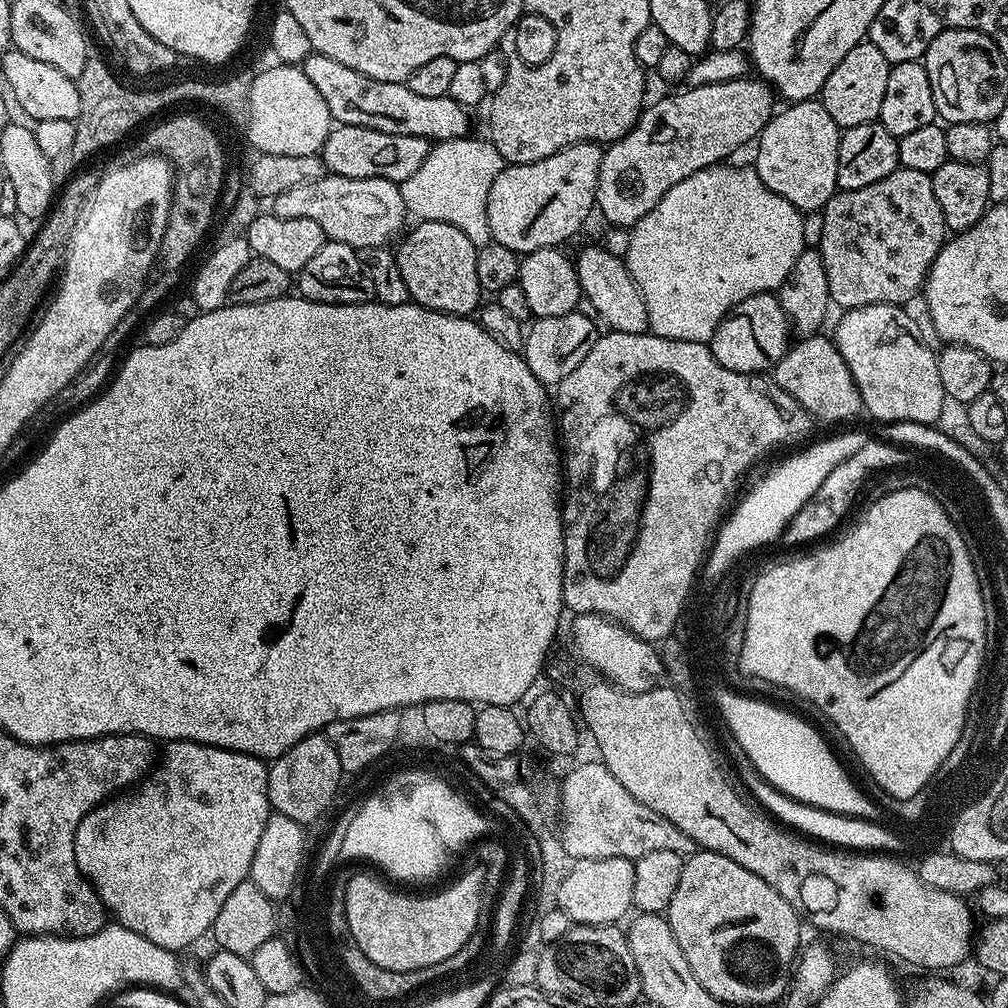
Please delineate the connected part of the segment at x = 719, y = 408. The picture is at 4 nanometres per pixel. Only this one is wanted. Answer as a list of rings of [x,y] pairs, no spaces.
[[[608,330],[608,331],[605,331],[605,332],[604,332],[604,333],[603,333],[603,334],[600,334],[600,335],[597,335],[597,338],[596,338],[596,341],[595,341],[595,342],[594,342],[594,346],[590,346],[590,354],[586,354],[586,358],[582,358],[582,363],[581,363],[581,364],[580,364],[580,365],[579,365],[579,366],[577,366],[577,368],[575,368],[575,369],[574,369],[574,370],[573,370],[573,371],[572,371],[572,372],[571,372],[571,373],[570,373],[570,374],[566,374],[566,378],[562,378],[562,382],[561,382],[561,383],[560,383],[560,384],[558,384],[558,385],[555,385],[555,388],[554,388],[554,408],[555,408],[555,411],[556,411],[556,412],[557,412],[557,413],[558,413],[558,440],[559,440],[559,443],[560,443],[560,444],[561,444],[561,445],[562,445],[562,472],[563,472],[563,475],[564,475],[564,476],[565,476],[565,477],[566,477],[566,499],[565,499],[565,500],[564,500],[564,501],[563,501],[563,504],[562,504],[562,515],[563,515],[563,517],[564,517],[564,606],[565,606],[565,609],[567,609],[567,611],[568,611],[568,612],[569,612],[569,613],[572,613],[572,614],[575,614],[575,613],[577,613],[577,612],[581,612],[581,613],[582,613],[582,614],[598,614],[598,615],[599,615],[599,616],[607,616],[607,617],[608,617],[608,619],[609,619],[609,620],[614,620],[614,621],[616,621],[616,623],[617,623],[617,624],[620,624],[620,625],[621,625],[621,626],[623,626],[623,628],[628,628],[628,629],[629,629],[629,630],[631,630],[631,632],[633,632],[633,634],[635,634],[635,636],[637,636],[637,637],[638,637],[638,638],[642,638],[642,639],[643,639],[643,640],[650,640],[650,641],[653,641],[653,642],[664,642],[664,641],[667,641],[667,640],[668,640],[668,639],[669,639],[669,637],[671,637],[671,636],[672,636],[672,634],[673,634],[673,632],[674,632],[674,630],[675,630],[675,626],[676,626],[676,623],[678,623],[678,622],[679,622],[679,621],[680,621],[680,619],[681,619],[681,617],[682,617],[682,613],[683,613],[683,612],[684,612],[684,611],[682,611],[682,610],[683,610],[683,608],[684,608],[684,603],[686,603],[686,602],[687,602],[687,600],[688,600],[688,595],[690,595],[690,594],[691,594],[691,592],[692,592],[692,583],[694,583],[694,582],[695,582],[695,580],[696,580],[696,576],[697,576],[697,580],[698,580],[698,573],[699,573],[699,572],[700,572],[700,571],[701,571],[701,568],[702,568],[702,565],[703,565],[703,564],[704,564],[704,563],[705,563],[705,560],[706,560],[706,553],[707,553],[707,552],[708,552],[708,551],[709,551],[709,548],[710,548],[710,541],[711,541],[711,540],[712,540],[712,539],[713,539],[713,536],[714,536],[714,533],[715,533],[715,532],[716,532],[716,531],[717,531],[717,528],[718,528],[718,525],[719,525],[719,524],[720,524],[720,523],[721,523],[721,520],[722,520],[722,515],[721,515],[721,516],[720,516],[720,511],[722,511],[722,510],[723,510],[723,508],[724,508],[724,503],[726,503],[726,502],[727,502],[727,500],[728,500],[728,495],[730,495],[730,494],[731,494],[731,492],[732,492],[732,487],[734,487],[734,486],[735,486],[735,484],[736,484],[736,483],[738,483],[738,482],[739,482],[739,480],[740,480],[740,475],[742,475],[742,474],[743,474],[743,472],[744,472],[744,471],[746,471],[746,470],[747,470],[747,468],[748,468],[748,467],[750,467],[750,466],[751,466],[751,464],[752,464],[752,463],[754,463],[754,462],[755,462],[755,460],[756,460],[756,459],[758,459],[758,458],[759,458],[759,456],[764,456],[764,455],[766,455],[766,454],[767,454],[767,452],[768,452],[768,451],[770,451],[770,450],[771,450],[771,448],[776,448],[776,447],[778,447],[778,446],[779,446],[779,444],[792,444],[792,443],[794,443],[794,442],[795,442],[795,440],[804,440],[804,439],[805,439],[805,440],[804,440],[804,441],[807,441],[807,440],[808,440],[808,439],[809,439],[809,437],[808,437],[808,438],[807,438],[807,436],[808,436],[808,431],[810,431],[810,430],[811,430],[811,428],[812,428],[812,427],[814,427],[814,421],[813,421],[813,419],[812,419],[812,417],[811,417],[811,416],[809,416],[809,415],[808,415],[808,412],[807,412],[807,411],[806,411],[806,409],[804,409],[804,407],[802,407],[802,406],[801,406],[801,404],[799,404],[799,403],[798,403],[798,401],[796,401],[796,400],[795,400],[795,399],[794,399],[794,398],[790,398],[790,394],[786,394],[786,390],[782,390],[782,386],[778,386],[778,385],[777,385],[777,384],[776,384],[776,381],[775,381],[775,379],[772,379],[772,378],[769,378],[769,377],[768,377],[768,376],[767,376],[767,375],[764,375],[764,374],[753,374],[753,373],[750,373],[750,372],[735,372],[735,371],[734,371],[734,370],[726,370],[726,366],[722,366],[722,365],[721,365],[721,364],[719,364],[719,363],[718,363],[718,361],[716,361],[716,359],[715,359],[715,358],[714,358],[714,354],[713,354],[713,353],[712,353],[712,349],[711,349],[711,347],[709,347],[709,345],[708,345],[708,344],[707,344],[707,343],[702,343],[702,344],[699,344],[699,343],[698,343],[698,342],[682,342],[682,341],[681,341],[681,340],[671,340],[671,339],[670,339],[670,338],[662,338],[662,337],[661,337],[661,336],[653,336],[653,335],[651,335],[651,334],[649,334],[649,333],[648,333],[648,332],[643,332],[643,333],[642,333],[642,334],[622,334],[622,333],[621,333],[621,332],[614,332],[614,331],[611,331],[611,330]]]

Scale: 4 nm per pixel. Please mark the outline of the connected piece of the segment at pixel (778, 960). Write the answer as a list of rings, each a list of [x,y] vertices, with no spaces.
[[[697,850],[684,861],[682,878],[678,878],[674,898],[670,898],[666,919],[682,954],[686,954],[686,962],[690,962],[690,970],[694,970],[694,978],[721,1005],[772,1004],[785,999],[802,947],[802,917],[770,882],[762,882],[758,874],[722,854]]]

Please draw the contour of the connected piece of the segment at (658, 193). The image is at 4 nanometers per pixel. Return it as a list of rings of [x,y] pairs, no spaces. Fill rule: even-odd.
[[[759,78],[714,82],[697,88],[689,87],[687,91],[680,92],[677,96],[664,96],[653,104],[651,101],[640,113],[636,125],[622,139],[604,148],[596,187],[596,208],[604,215],[605,225],[631,229],[642,217],[650,214],[654,206],[658,206],[658,202],[666,194],[666,190],[670,190],[670,186],[678,186],[682,178],[690,178],[690,174],[698,170],[735,157],[732,155],[743,144],[751,145],[759,137],[760,131],[774,115],[774,89],[771,84],[766,84]]]

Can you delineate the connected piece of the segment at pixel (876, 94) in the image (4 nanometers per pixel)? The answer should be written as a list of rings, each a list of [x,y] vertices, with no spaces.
[[[865,42],[854,46],[854,50],[850,50],[850,54],[846,54],[846,58],[842,58],[842,62],[830,70],[818,99],[826,106],[826,114],[830,114],[830,118],[834,118],[842,130],[870,124],[880,119],[886,78],[890,78],[888,59],[882,55],[882,50],[878,50],[878,46]]]

